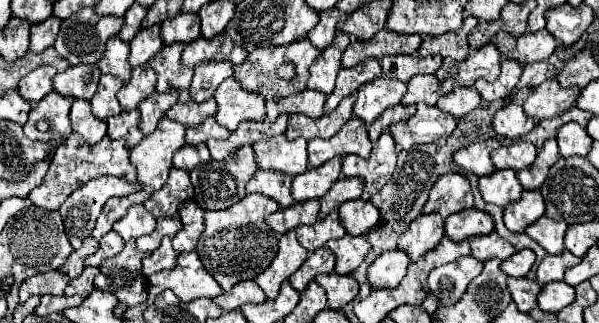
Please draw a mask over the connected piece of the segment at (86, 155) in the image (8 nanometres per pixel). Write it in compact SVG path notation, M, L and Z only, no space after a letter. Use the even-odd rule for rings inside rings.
M72 133L72 135L66 137L66 143L58 147L58 151L52 157L50 169L48 169L46 177L42 179L42 185L38 185L38 189L32 189L28 199L32 201L32 205L44 207L48 211L58 211L60 205L66 201L66 197L72 191L82 187L86 181L102 177L102 175L112 175L112 177L126 179L128 183L136 183L136 171L134 171L134 167L130 163L126 143L122 139L112 141L112 139L104 137L100 143L88 145L78 135Z

